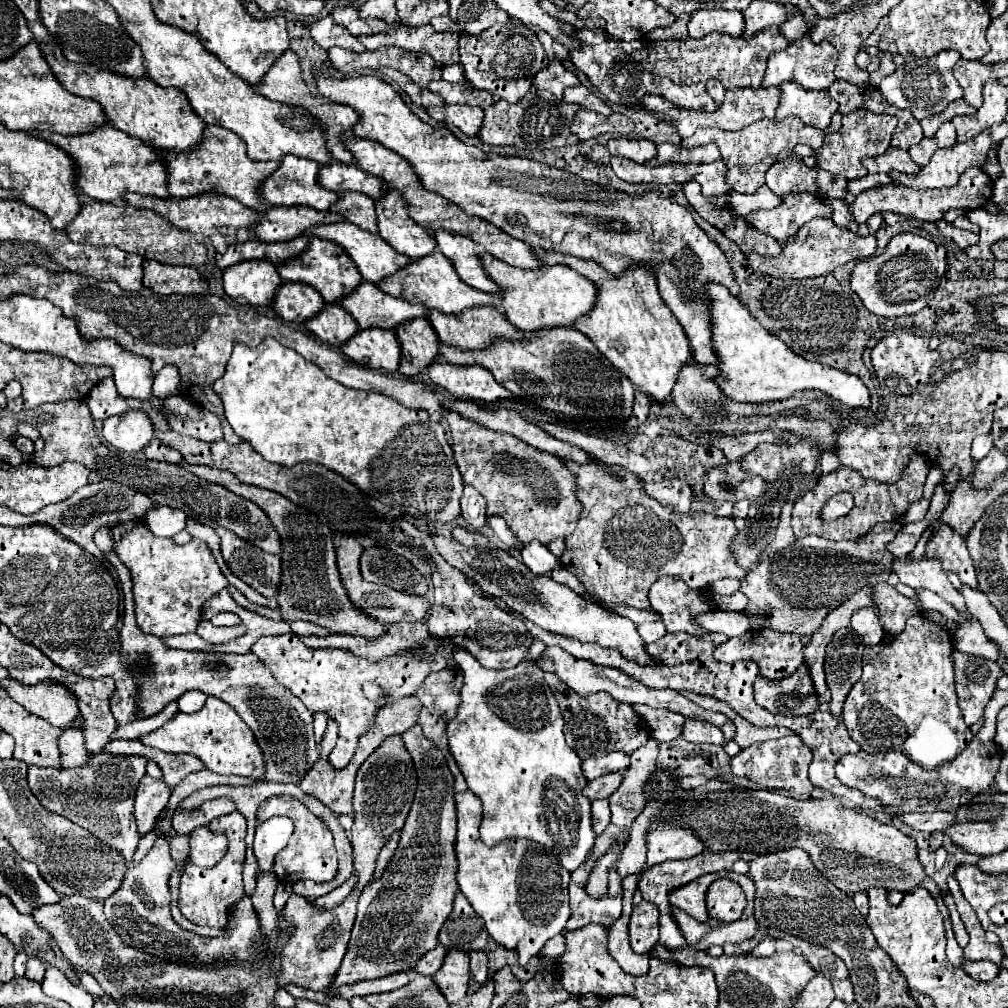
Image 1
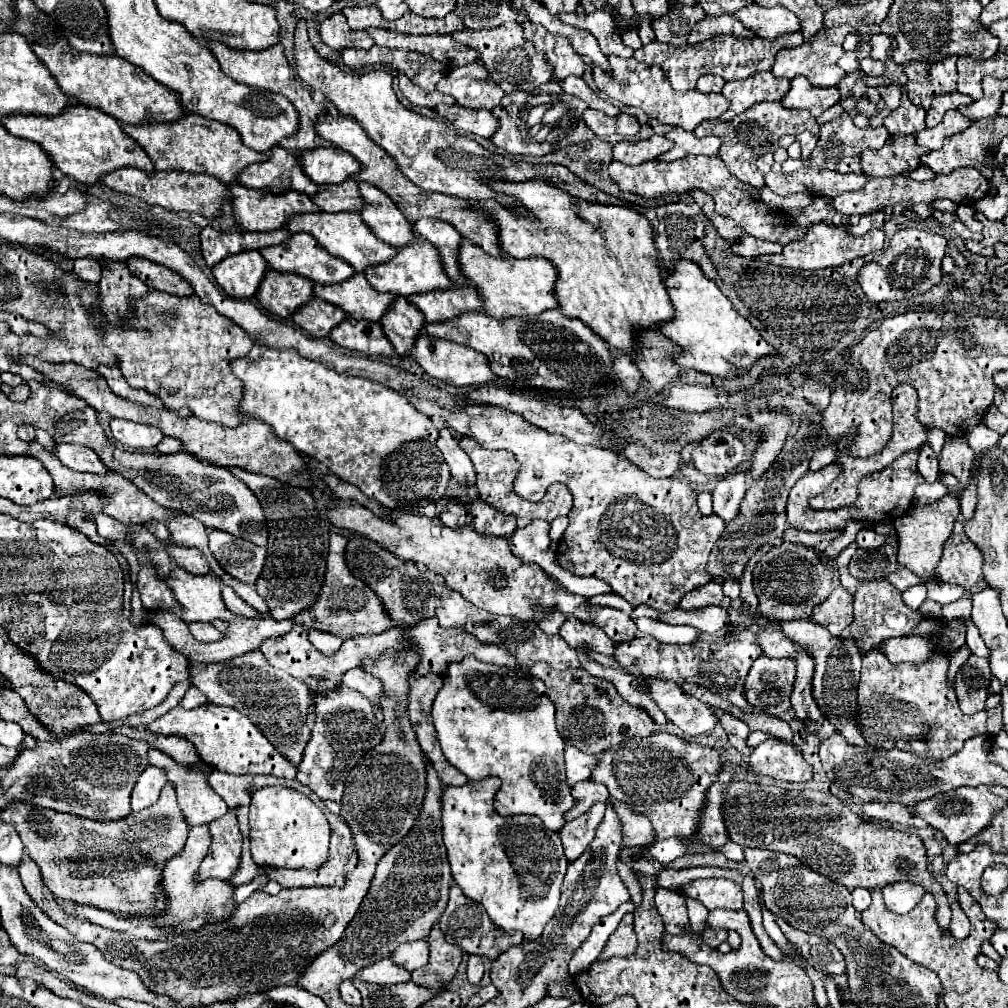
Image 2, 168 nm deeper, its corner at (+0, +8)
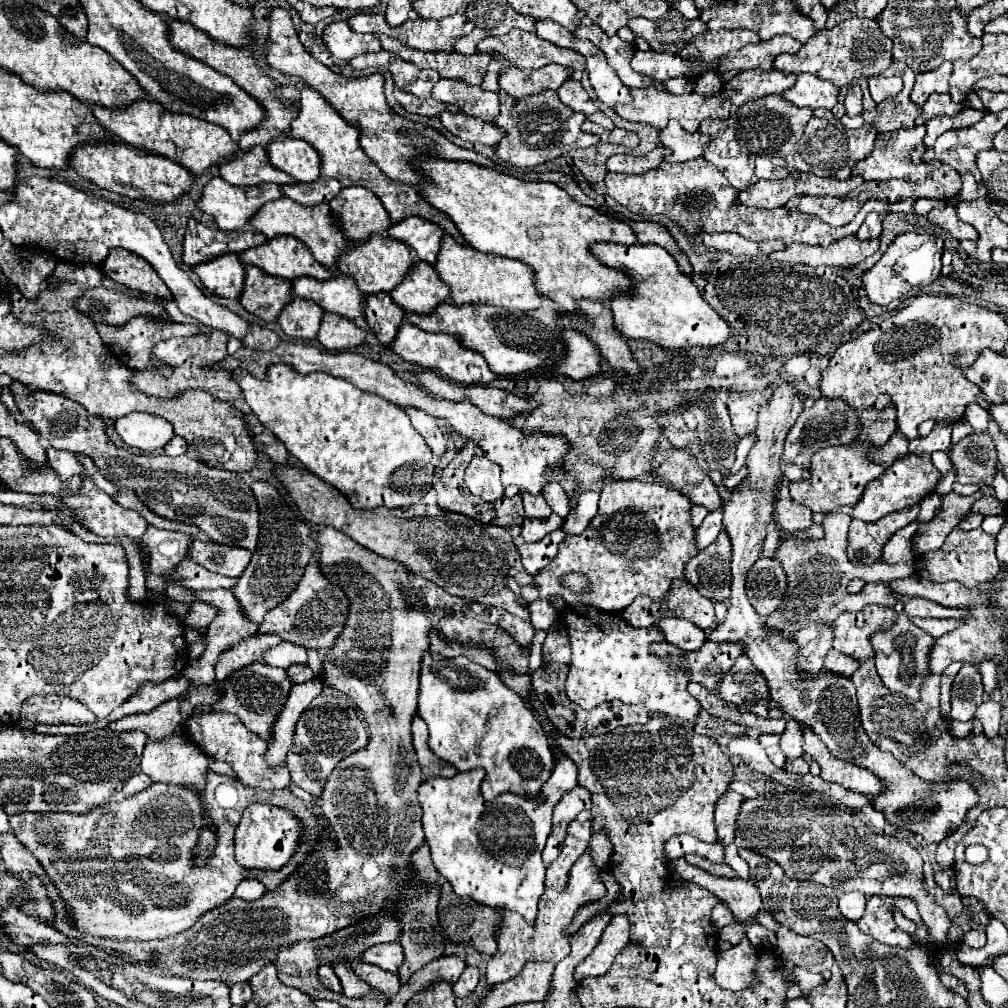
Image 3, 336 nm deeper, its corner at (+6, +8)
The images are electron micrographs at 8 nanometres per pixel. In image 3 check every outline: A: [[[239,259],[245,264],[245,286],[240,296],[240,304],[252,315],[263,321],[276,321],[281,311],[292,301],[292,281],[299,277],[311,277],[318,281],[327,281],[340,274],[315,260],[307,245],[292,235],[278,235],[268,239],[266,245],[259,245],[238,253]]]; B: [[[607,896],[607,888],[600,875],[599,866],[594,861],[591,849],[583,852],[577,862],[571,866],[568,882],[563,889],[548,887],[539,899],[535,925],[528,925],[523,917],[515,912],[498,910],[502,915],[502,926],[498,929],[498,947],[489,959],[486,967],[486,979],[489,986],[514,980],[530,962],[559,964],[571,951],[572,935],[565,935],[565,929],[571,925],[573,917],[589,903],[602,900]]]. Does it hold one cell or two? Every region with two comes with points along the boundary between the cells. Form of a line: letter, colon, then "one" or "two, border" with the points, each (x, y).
A: two, border (245, 264), (255, 264), (268, 274), (287, 278), (291, 281)
B: one

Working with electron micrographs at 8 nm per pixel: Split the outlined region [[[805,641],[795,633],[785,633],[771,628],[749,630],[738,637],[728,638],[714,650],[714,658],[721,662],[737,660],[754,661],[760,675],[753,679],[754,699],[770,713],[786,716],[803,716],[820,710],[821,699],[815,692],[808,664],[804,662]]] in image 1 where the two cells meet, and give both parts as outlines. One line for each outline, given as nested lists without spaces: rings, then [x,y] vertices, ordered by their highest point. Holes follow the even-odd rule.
[[[771,628],[749,630],[738,637],[728,638],[714,650],[714,658],[721,662],[734,662],[737,660],[754,661],[759,667],[759,673],[769,681],[789,677],[795,673],[801,664],[804,664],[803,647],[805,641],[802,636],[795,633],[785,633]]]
[[[806,663],[779,681],[769,681],[769,678],[759,675],[753,682],[754,699],[770,713],[803,716],[820,710],[821,699],[815,692]]]

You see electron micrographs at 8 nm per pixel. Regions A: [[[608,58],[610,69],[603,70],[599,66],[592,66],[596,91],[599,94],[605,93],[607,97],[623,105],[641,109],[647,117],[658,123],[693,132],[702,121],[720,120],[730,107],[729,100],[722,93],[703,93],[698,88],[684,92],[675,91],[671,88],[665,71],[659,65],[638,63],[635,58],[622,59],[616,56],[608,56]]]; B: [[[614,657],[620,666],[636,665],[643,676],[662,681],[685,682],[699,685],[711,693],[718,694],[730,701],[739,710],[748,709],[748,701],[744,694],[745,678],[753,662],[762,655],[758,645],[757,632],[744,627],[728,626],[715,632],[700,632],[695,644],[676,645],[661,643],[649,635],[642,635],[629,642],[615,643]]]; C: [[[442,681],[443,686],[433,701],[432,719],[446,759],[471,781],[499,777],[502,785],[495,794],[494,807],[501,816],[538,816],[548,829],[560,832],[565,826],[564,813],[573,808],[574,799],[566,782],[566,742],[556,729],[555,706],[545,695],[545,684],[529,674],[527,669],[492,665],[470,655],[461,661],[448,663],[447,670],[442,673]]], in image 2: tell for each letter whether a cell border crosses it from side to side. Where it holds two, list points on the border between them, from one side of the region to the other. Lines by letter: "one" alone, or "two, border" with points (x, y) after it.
A: one
B: one
C: one

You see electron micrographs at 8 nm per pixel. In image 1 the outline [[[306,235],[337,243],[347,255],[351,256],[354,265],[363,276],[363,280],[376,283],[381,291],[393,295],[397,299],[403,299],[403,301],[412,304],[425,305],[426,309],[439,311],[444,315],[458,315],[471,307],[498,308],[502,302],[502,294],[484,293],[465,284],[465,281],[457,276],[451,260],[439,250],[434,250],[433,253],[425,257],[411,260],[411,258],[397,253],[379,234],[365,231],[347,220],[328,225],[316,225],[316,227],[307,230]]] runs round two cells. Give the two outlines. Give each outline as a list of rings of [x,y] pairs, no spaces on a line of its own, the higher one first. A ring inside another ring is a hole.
[[[343,220],[339,223],[330,223],[328,225],[316,225],[306,231],[306,235],[319,237],[331,242],[337,243],[338,246],[351,256],[357,270],[363,276],[363,280],[371,283],[379,283],[385,277],[393,276],[393,274],[401,272],[401,269],[412,263],[411,258],[397,253],[389,243],[386,243],[379,234],[374,234],[369,231],[357,227],[357,225]]]
[[[434,250],[433,253],[425,257],[412,260],[412,263],[401,269],[401,272],[379,281],[377,287],[397,299],[403,299],[403,301],[412,304],[425,305],[426,309],[439,311],[444,315],[458,315],[465,309],[477,306],[498,308],[502,302],[502,294],[484,293],[465,284],[465,281],[457,276],[451,260],[439,250]]]

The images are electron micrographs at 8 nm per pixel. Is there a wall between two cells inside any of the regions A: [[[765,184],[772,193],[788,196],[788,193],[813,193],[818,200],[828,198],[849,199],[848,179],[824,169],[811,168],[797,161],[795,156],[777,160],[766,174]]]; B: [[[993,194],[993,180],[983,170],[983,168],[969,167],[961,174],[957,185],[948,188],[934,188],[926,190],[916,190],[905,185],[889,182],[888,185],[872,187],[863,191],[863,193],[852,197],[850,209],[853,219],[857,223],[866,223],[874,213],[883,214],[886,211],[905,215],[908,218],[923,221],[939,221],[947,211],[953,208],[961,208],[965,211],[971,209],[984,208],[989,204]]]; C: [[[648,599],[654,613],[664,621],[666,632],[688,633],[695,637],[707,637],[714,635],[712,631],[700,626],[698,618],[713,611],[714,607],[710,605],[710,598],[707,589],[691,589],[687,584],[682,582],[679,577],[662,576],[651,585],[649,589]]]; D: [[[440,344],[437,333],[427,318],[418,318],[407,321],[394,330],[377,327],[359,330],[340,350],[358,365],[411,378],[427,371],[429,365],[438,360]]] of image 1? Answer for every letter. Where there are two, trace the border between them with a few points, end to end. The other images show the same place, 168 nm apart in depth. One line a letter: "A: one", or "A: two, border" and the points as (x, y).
A: one
B: one
C: one
D: two, border (394, 329), (400, 344), (397, 373)

